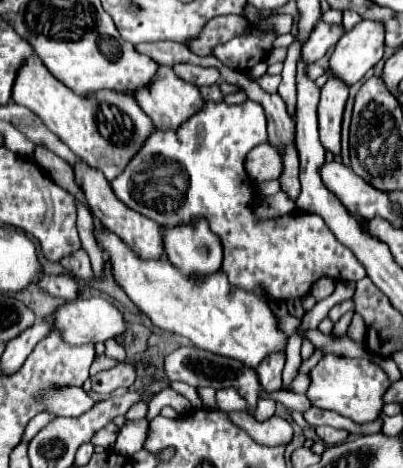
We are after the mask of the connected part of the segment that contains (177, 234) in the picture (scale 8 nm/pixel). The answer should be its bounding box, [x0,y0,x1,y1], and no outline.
[163,222,223,276]

